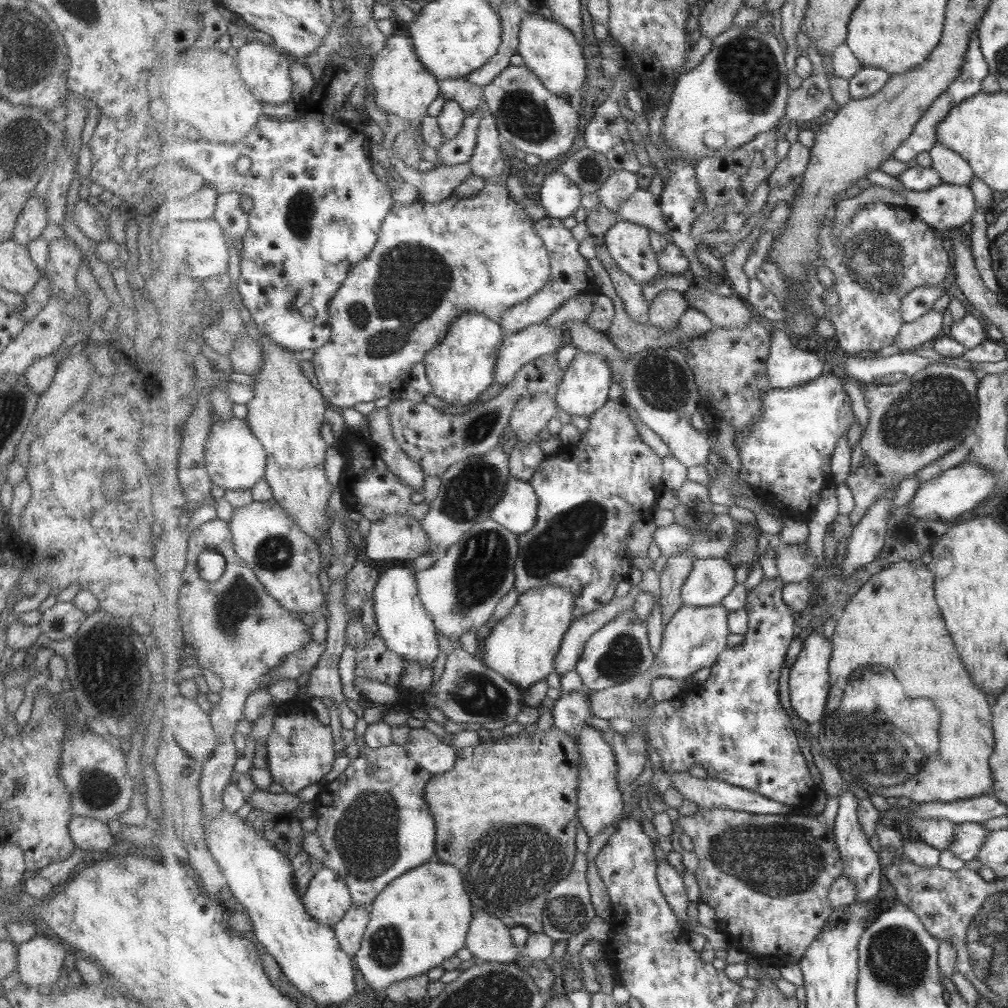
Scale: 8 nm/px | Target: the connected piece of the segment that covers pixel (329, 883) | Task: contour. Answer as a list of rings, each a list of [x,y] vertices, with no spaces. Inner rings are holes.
[[[325,866],[316,872],[302,898],[317,922],[334,928],[354,905],[348,882],[336,870]]]

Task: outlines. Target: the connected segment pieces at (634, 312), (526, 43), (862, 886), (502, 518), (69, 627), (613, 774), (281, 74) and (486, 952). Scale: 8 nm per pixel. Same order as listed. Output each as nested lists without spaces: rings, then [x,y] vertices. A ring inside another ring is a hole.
[[[599,243],[597,245],[598,260],[606,269],[608,276],[613,282],[616,294],[624,301],[625,310],[631,315],[633,320],[645,324],[649,320],[648,304],[643,298],[643,288],[639,282],[635,282],[611,256],[608,245]]]
[[[522,10],[522,16],[518,54],[524,60],[523,64],[537,74],[552,94],[565,96],[577,104],[581,88],[585,84],[583,55],[587,50],[580,46],[580,40],[567,26],[561,26],[560,23],[551,22],[541,14],[531,14],[525,10]]]
[[[843,789],[840,794],[840,811],[836,818],[836,826],[834,834],[838,840],[838,848],[841,849],[841,856],[845,863],[845,872],[843,877],[853,879],[855,883],[857,895],[855,903],[872,902],[873,898],[881,892],[881,884],[883,884],[884,870],[880,863],[880,855],[871,848],[867,835],[863,832],[860,825],[860,802],[851,790]]]
[[[511,476],[505,489],[505,498],[493,508],[490,518],[519,536],[537,526],[540,499],[534,485]]]
[[[58,601],[40,613],[41,620],[36,625],[41,634],[45,635],[50,641],[71,638],[77,632],[85,615],[72,602]]]
[[[586,724],[577,737],[580,749],[580,797],[578,798],[580,822],[589,837],[597,836],[603,828],[619,820],[625,802],[623,802],[620,782],[617,780],[617,760],[611,745],[605,742],[601,731]]]
[[[252,38],[249,44],[238,50],[238,67],[253,95],[263,104],[283,105],[293,101],[292,62],[281,56],[275,48]]]
[[[485,911],[474,912],[466,947],[475,957],[489,962],[514,963],[517,955],[521,955],[510,926]]]

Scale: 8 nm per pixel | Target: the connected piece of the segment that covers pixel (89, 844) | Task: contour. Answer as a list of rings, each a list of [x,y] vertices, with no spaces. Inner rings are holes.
[[[73,815],[67,825],[68,833],[75,847],[103,851],[113,844],[116,837],[109,833],[107,823],[102,820]]]

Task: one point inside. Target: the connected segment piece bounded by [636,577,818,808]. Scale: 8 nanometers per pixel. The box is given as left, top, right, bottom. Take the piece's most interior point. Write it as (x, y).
(738, 730)

